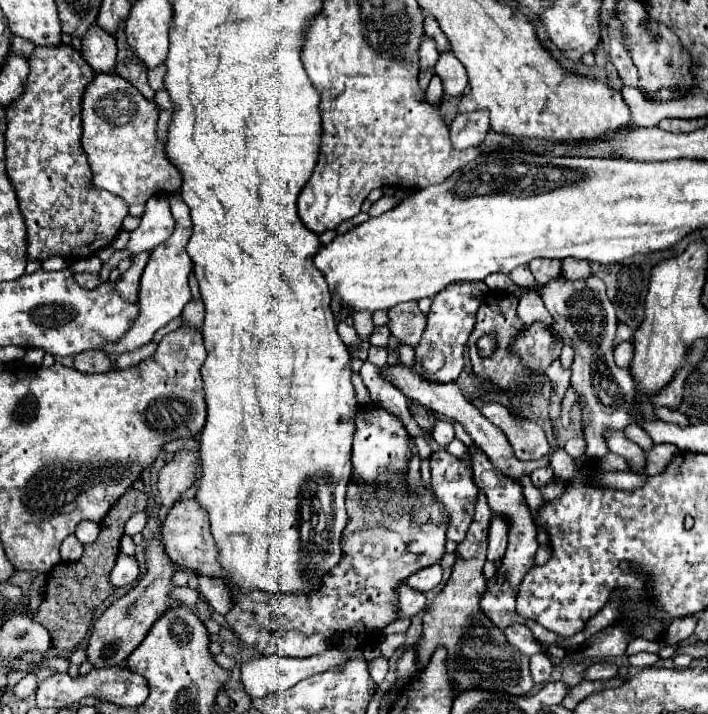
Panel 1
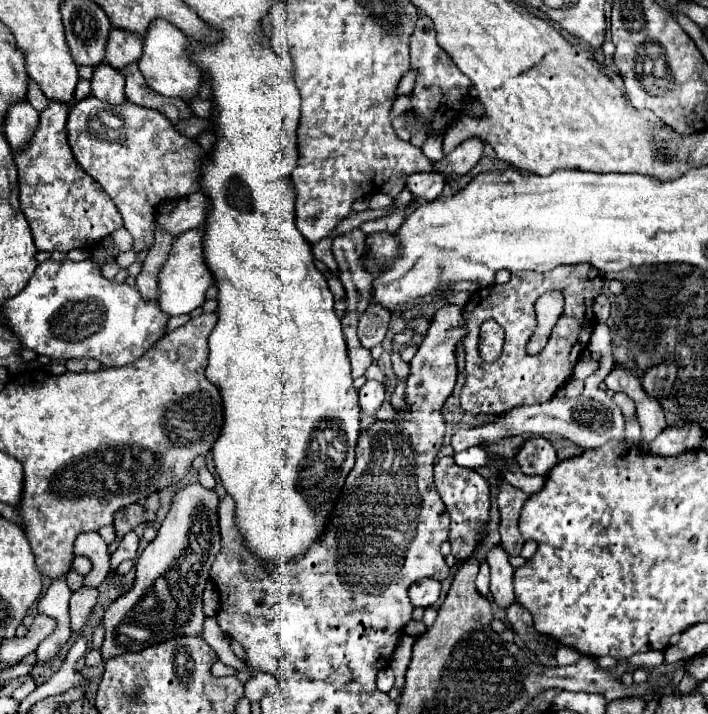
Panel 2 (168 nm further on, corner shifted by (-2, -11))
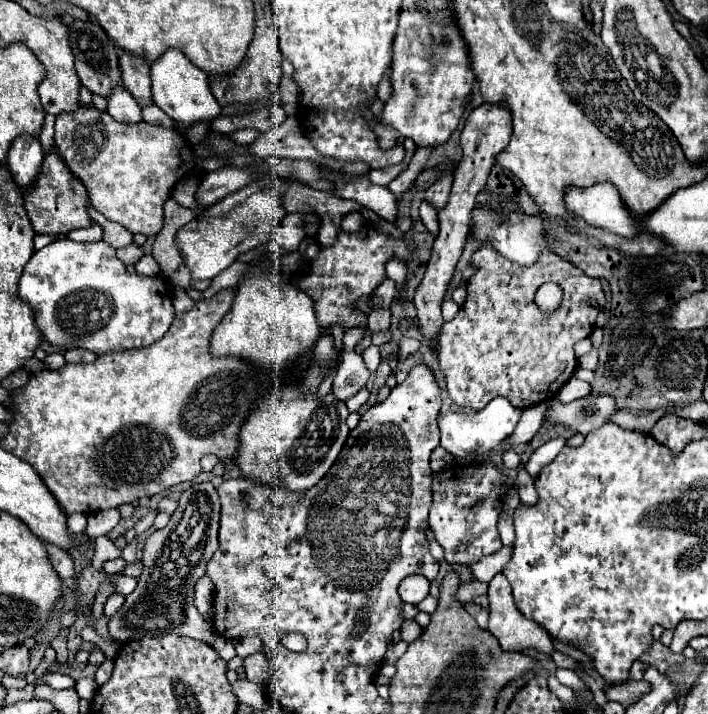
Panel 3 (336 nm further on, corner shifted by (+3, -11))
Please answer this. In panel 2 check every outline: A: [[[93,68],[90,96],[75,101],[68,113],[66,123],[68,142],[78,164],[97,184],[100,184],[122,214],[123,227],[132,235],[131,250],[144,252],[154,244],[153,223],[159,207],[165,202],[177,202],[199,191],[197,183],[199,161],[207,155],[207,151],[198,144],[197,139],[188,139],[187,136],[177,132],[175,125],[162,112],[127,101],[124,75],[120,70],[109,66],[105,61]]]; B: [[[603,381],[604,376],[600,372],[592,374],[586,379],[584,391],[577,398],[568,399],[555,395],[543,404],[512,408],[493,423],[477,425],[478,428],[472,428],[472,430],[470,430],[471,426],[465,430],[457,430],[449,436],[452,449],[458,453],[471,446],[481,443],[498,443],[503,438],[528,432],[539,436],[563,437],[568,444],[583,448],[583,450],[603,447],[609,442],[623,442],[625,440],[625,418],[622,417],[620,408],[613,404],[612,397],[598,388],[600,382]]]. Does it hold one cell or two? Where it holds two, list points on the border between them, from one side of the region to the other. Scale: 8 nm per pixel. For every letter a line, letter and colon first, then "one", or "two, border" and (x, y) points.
A: two, border (91, 94), (110, 103), (126, 101)
B: one

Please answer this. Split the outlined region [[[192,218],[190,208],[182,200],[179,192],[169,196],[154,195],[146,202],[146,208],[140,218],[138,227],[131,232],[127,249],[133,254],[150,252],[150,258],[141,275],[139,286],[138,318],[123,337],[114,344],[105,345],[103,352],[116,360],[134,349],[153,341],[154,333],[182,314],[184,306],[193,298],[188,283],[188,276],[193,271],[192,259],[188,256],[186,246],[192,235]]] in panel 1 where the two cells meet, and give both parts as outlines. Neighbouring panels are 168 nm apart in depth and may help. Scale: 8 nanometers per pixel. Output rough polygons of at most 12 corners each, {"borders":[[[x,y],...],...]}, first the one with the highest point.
{"borders":[[[179,192],[169,195],[175,229],[150,252],[138,318],[106,356],[133,352],[193,299],[186,250],[193,227]],[[154,195],[127,249],[151,252],[169,239],[176,221],[169,196]]]}

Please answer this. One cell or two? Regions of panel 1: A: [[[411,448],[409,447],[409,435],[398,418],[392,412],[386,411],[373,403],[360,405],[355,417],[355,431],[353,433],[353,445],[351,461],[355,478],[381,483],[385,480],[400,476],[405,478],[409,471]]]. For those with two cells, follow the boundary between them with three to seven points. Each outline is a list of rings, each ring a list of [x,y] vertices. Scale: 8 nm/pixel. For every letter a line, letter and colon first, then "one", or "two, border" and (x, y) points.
A: one

